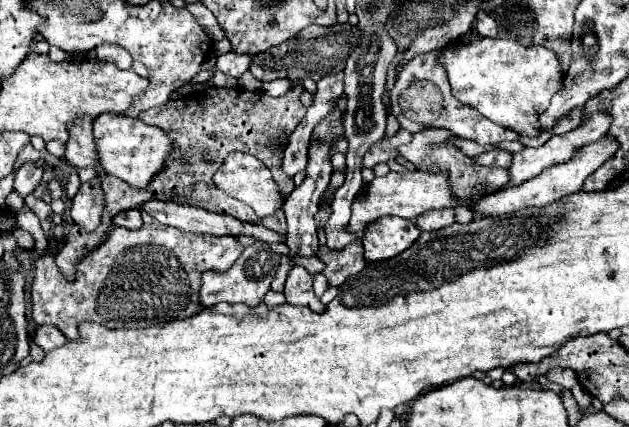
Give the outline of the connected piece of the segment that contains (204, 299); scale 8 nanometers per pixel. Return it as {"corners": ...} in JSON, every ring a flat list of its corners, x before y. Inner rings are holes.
{"corners":[[257,242,241,252,241,256,235,260,235,264,227,272,203,272,201,276,201,288,199,288,199,304,203,308,229,302,229,304,249,304,255,306,263,300,263,296,271,288,271,280,275,278,279,268,279,254,275,254,267,244]]}

